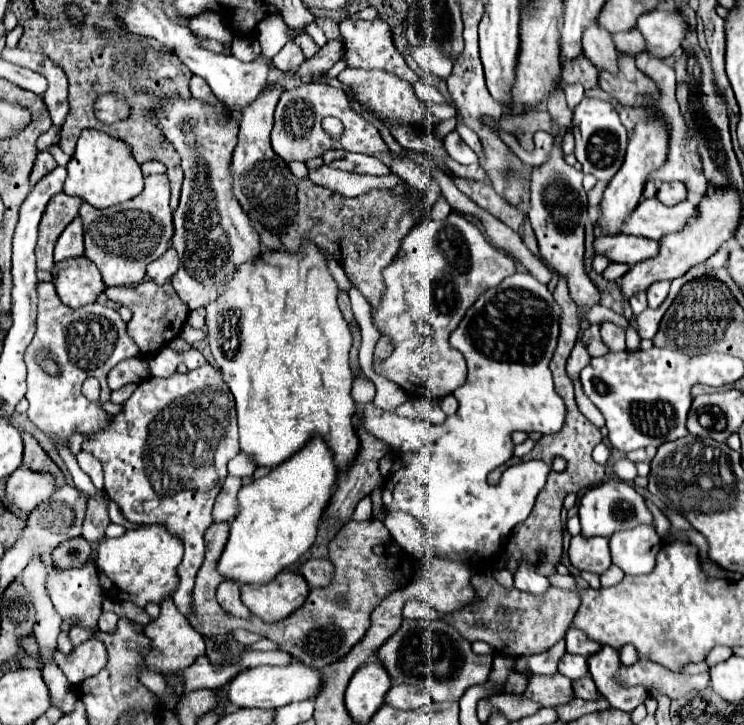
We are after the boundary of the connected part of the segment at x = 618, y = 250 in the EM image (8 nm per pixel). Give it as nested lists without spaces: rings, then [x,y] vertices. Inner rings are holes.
[[[625,233],[607,235],[595,239],[595,253],[601,253],[615,263],[635,265],[639,261],[655,257],[659,253],[659,241]]]

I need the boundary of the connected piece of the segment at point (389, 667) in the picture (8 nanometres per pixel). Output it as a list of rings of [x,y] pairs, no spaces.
[[[443,617],[435,623],[403,619],[401,627],[375,651],[375,657],[383,663],[391,683],[413,683],[415,687],[429,691],[433,701],[459,701],[471,685],[487,681],[493,665],[493,655],[473,653],[471,641],[461,637]]]

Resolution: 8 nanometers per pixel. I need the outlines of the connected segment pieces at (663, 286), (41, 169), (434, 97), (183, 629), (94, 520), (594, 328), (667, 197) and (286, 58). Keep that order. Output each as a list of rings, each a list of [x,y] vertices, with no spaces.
[[[659,281],[659,283],[653,283],[653,285],[647,289],[649,307],[651,307],[651,309],[661,307],[661,303],[667,299],[667,295],[669,295],[669,281]]]
[[[41,151],[37,155],[37,161],[33,165],[33,171],[31,171],[31,185],[33,183],[39,183],[39,179],[43,179],[49,171],[53,171],[53,167],[57,167],[55,159],[47,153],[47,151]]]
[[[413,83],[413,91],[421,101],[433,101],[433,103],[445,103],[445,99],[441,97],[441,93],[425,83]]]
[[[165,599],[161,603],[161,613],[155,621],[151,621],[149,625],[143,627],[143,633],[151,639],[151,647],[149,653],[145,651],[145,661],[149,665],[151,671],[163,673],[163,671],[179,671],[189,667],[199,655],[205,653],[205,639],[203,635],[191,627],[189,619],[177,611],[177,607],[173,605],[171,599]]]
[[[89,499],[87,501],[87,517],[85,517],[81,535],[89,543],[101,541],[101,539],[105,539],[105,529],[107,529],[109,523],[111,521],[109,521],[109,515],[107,515],[103,499]]]
[[[591,325],[589,329],[584,331],[581,340],[587,346],[591,357],[599,357],[599,355],[607,353],[607,347],[599,337],[599,325]]]
[[[663,183],[659,189],[657,189],[657,195],[655,195],[661,203],[665,205],[675,205],[679,201],[683,201],[687,197],[687,189],[683,183]]]
[[[289,41],[273,59],[273,65],[279,69],[279,71],[289,71],[293,67],[299,67],[301,61],[303,61],[303,51],[301,47],[295,43],[295,41]]]

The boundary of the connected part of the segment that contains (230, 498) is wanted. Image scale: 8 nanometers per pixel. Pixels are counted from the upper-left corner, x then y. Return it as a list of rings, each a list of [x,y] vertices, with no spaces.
[[[227,477],[221,495],[217,495],[217,503],[213,507],[213,521],[231,521],[237,511],[237,491],[241,489],[241,479]]]

